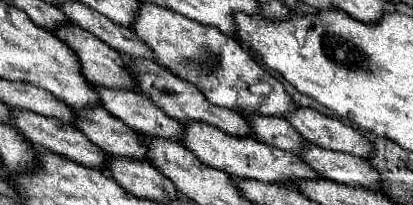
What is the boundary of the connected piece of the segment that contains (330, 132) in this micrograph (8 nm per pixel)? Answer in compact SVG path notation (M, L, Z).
M298 107L296 111L288 113L286 119L298 129L298 133L304 135L308 143L314 143L322 149L332 151L344 151L358 157L372 157L372 143L368 137L364 137L358 129L344 125L342 121L322 115L314 109Z

